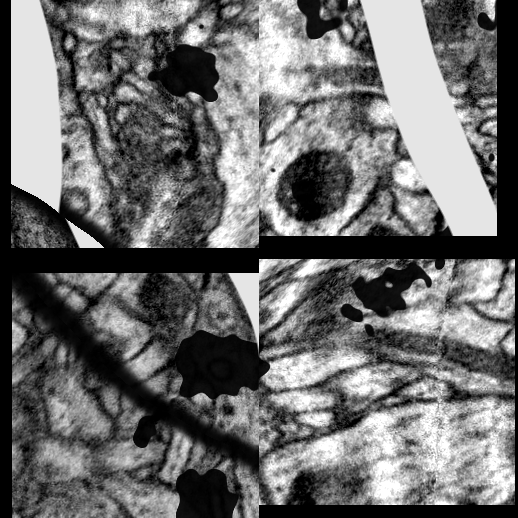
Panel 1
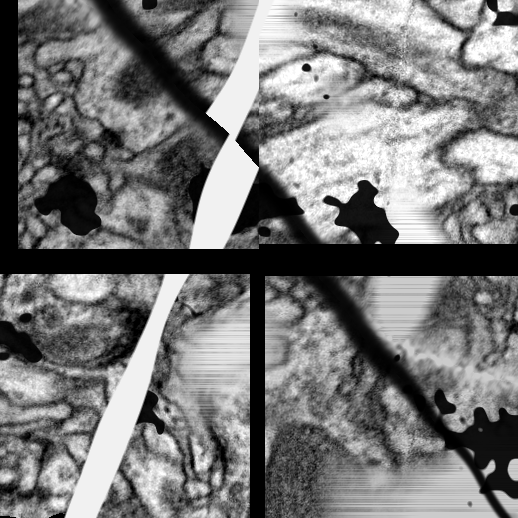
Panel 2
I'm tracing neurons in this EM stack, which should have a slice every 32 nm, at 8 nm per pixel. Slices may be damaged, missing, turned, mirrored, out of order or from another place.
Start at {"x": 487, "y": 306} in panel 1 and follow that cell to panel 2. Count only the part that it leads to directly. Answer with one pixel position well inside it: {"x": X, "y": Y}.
{"x": 464, "y": 11}

